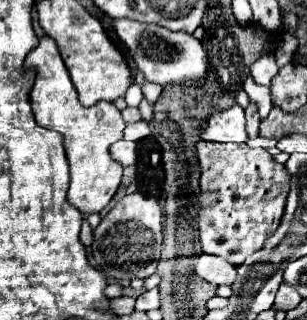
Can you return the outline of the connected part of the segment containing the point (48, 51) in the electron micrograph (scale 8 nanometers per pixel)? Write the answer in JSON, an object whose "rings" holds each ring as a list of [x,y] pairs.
{"rings":[[[42,37],[40,45],[26,57],[26,69],[38,71],[30,91],[30,105],[38,125],[58,131],[64,139],[64,149],[70,163],[70,205],[74,205],[86,217],[100,213],[112,201],[122,179],[122,165],[114,161],[108,151],[114,141],[122,139],[122,131],[126,127],[120,111],[112,103],[96,103],[92,107],[80,105],[66,65],[50,37]]]}

